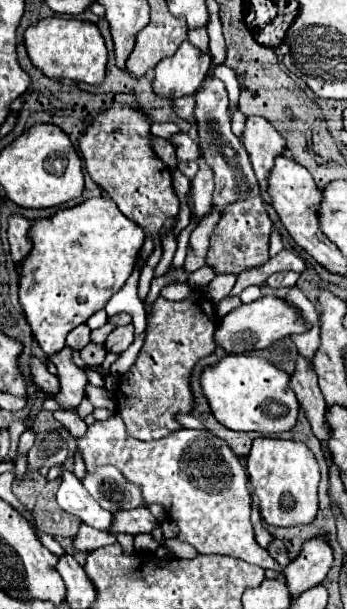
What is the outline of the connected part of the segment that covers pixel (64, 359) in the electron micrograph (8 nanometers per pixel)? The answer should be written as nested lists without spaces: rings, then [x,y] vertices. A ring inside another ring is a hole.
[[[65,347],[57,355],[53,355],[51,361],[57,367],[57,375],[59,375],[59,383],[61,383],[61,389],[57,391],[58,394],[54,399],[65,409],[77,407],[81,403],[81,397],[83,397],[85,385],[87,385],[85,373],[71,361],[69,347]]]

